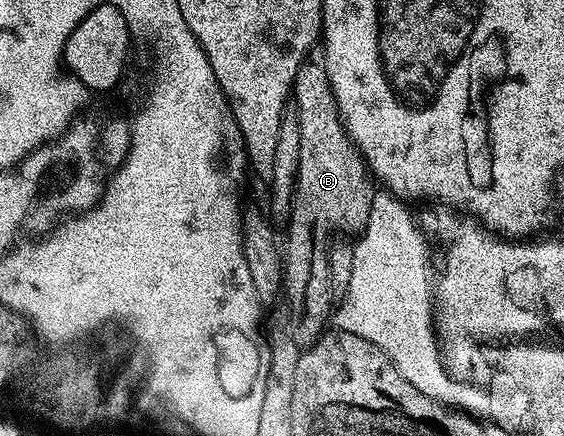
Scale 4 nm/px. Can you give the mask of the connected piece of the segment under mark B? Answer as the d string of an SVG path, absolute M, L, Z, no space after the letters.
M306 60L301 65L291 91L291 98L295 106L297 102L295 113L299 120L299 172L297 173L297 183L293 186L293 206L289 210L287 219L289 239L284 239L283 242L283 269L285 271L283 292L287 298L289 296L287 321L293 338L302 348L312 346L322 334L326 333L331 322L329 243L334 241L336 234L333 233L336 230L342 230L345 233L342 235L353 236L364 230L367 220L371 216L371 204L375 193L375 182L371 177L365 157L358 152L357 145L350 140L349 133L345 131L345 126L341 122L341 114L337 110L335 96L331 84L327 80L325 67L320 61L313 61Z

